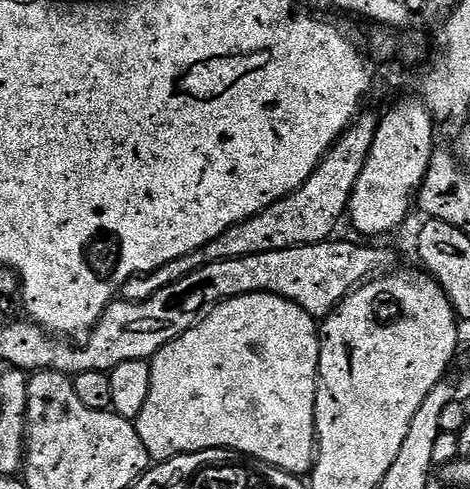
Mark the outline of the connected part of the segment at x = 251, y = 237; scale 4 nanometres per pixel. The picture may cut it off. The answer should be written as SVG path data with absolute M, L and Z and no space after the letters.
M361 112L352 128L336 140L332 150L314 171L314 175L310 175L310 179L306 179L306 183L298 187L298 191L274 202L270 207L266 207L266 211L230 227L206 247L182 259L174 259L154 271L139 273L137 277L126 279L120 289L120 297L130 303L142 303L162 291L162 287L170 287L170 283L178 283L178 279L186 279L186 275L215 261L229 261L246 255L258 255L262 251L282 251L329 240L335 234L332 232L339 227L340 220L345 220L348 201L352 198L354 183L358 183L358 175L362 175L362 167L370 155L377 124L377 114Z

